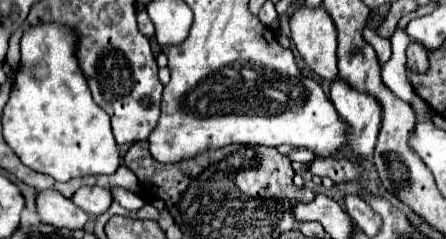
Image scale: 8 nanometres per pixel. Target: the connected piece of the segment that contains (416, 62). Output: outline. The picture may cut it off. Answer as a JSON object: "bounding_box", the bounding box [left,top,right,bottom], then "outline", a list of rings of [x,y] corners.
{"bounding_box":[407,41,429,71],"outline":[[[411,41],[409,47],[407,47],[407,65],[413,69],[413,71],[427,71],[429,63],[427,63],[427,51],[421,47],[421,43],[417,41]]]}

